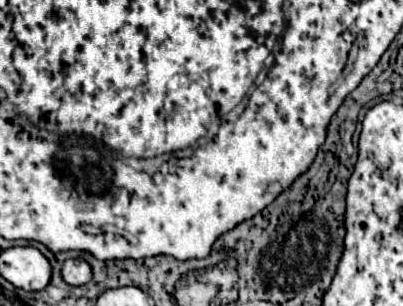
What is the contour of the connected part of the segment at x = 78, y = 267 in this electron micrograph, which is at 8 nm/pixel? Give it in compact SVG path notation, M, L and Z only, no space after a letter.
M67 259L61 273L69 285L85 285L87 281L91 281L93 275L89 263L83 259Z

